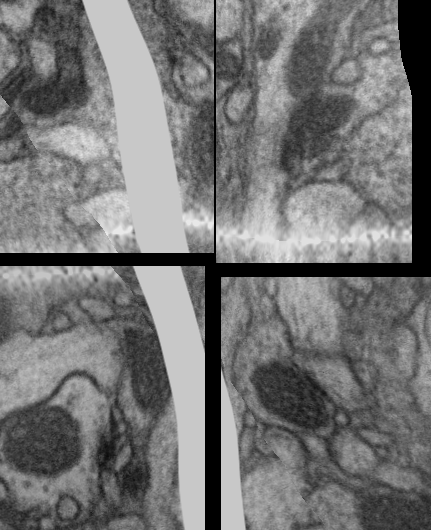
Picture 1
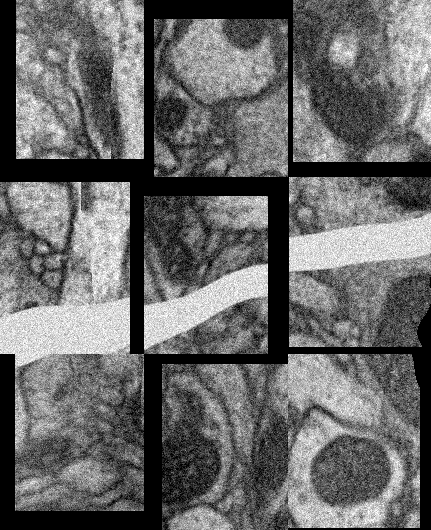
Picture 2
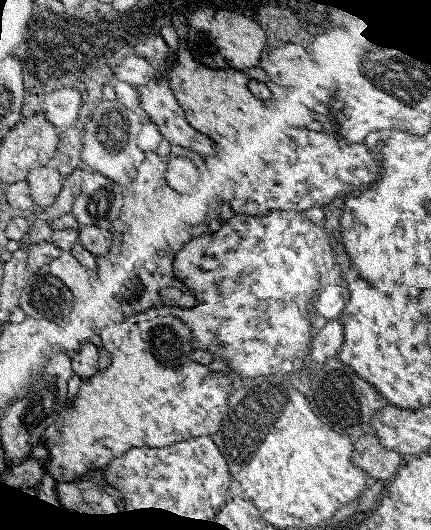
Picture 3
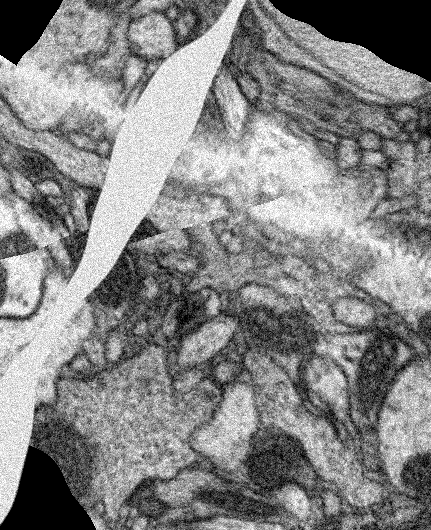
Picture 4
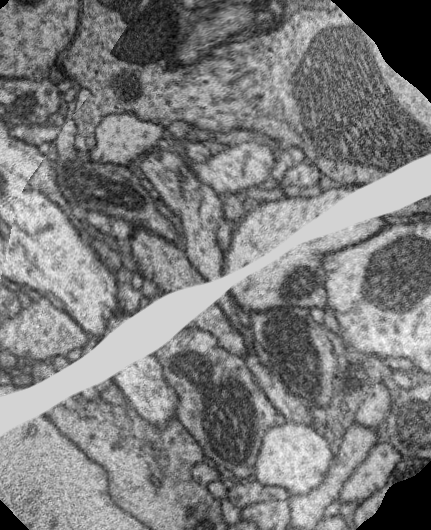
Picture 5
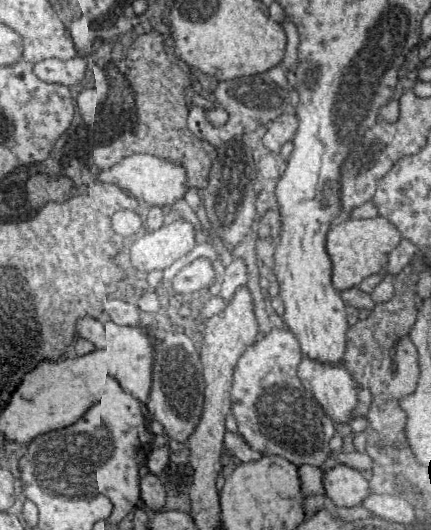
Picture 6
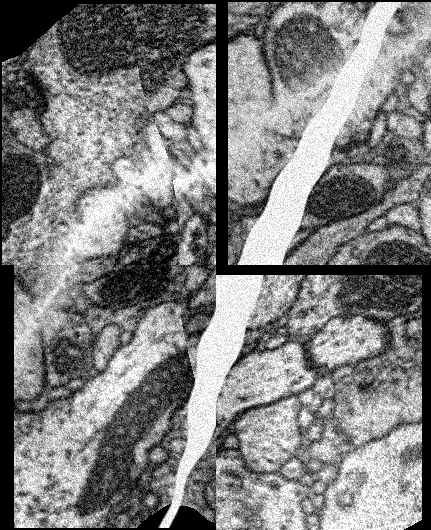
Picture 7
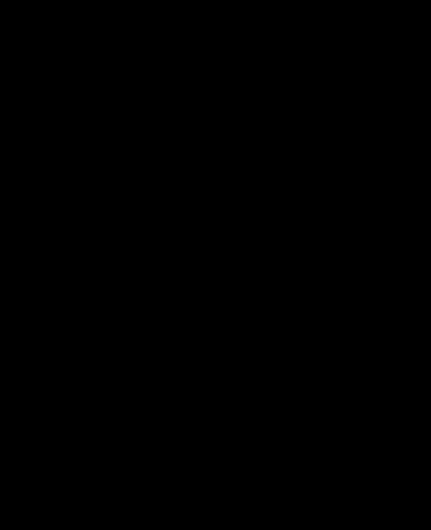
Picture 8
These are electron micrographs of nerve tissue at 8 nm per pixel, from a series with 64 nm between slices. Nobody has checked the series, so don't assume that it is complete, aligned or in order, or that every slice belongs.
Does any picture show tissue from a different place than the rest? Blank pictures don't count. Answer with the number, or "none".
3

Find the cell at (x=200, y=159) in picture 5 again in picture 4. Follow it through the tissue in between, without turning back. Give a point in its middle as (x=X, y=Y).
(x=228, y=371)

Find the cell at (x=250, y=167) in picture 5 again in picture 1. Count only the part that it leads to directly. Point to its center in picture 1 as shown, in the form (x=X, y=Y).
(x=109, y=212)

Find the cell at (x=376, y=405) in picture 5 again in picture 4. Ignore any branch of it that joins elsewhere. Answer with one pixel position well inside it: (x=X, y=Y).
(x=23, y=188)

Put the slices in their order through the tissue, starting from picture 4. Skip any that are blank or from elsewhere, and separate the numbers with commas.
4, 1, 6, 7, 2, 5

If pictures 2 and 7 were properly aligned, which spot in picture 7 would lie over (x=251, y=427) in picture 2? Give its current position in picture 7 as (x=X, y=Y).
(x=333, y=229)

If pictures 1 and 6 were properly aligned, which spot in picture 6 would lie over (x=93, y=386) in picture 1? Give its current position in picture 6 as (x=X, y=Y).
(x=117, y=388)

